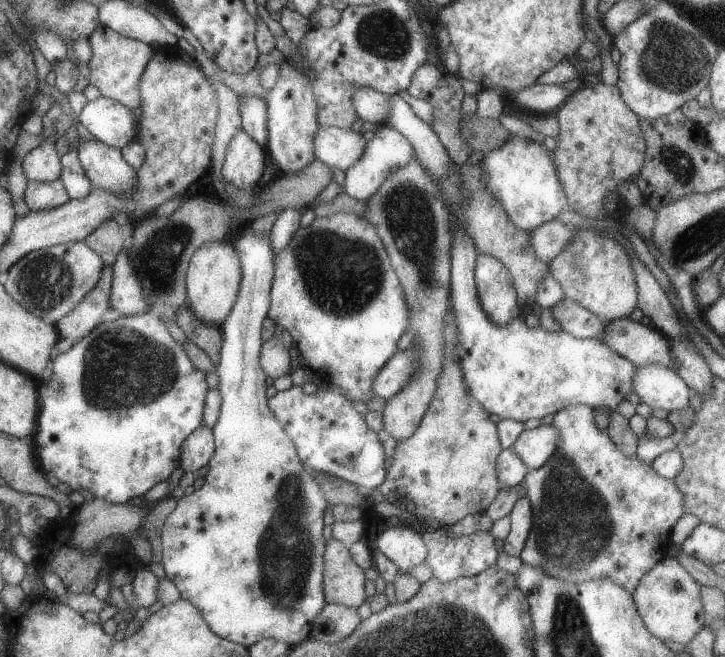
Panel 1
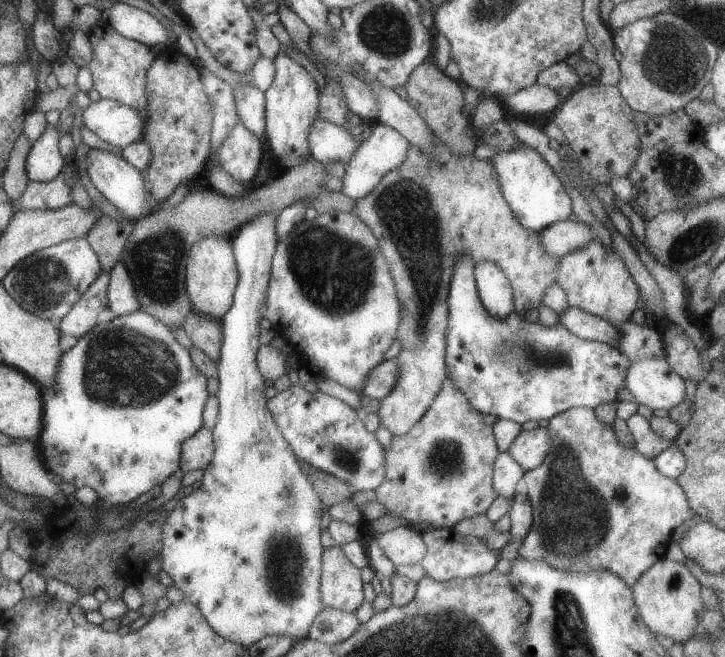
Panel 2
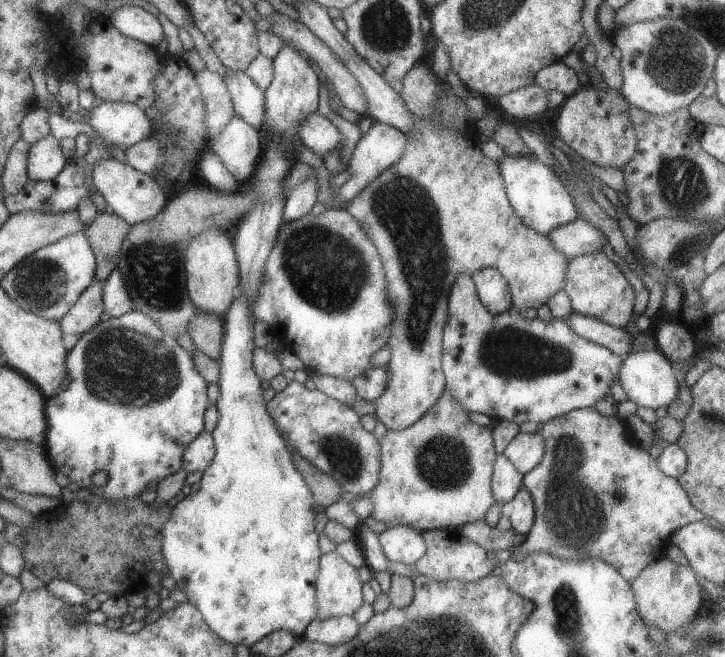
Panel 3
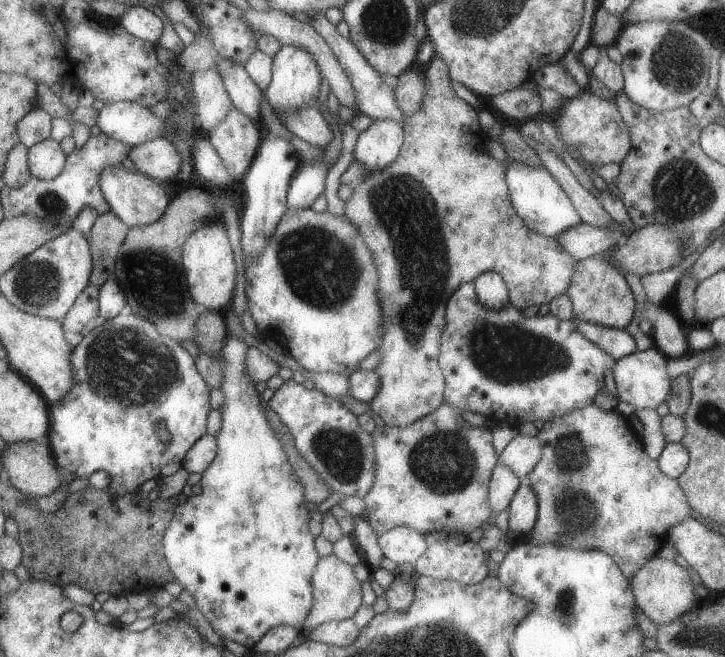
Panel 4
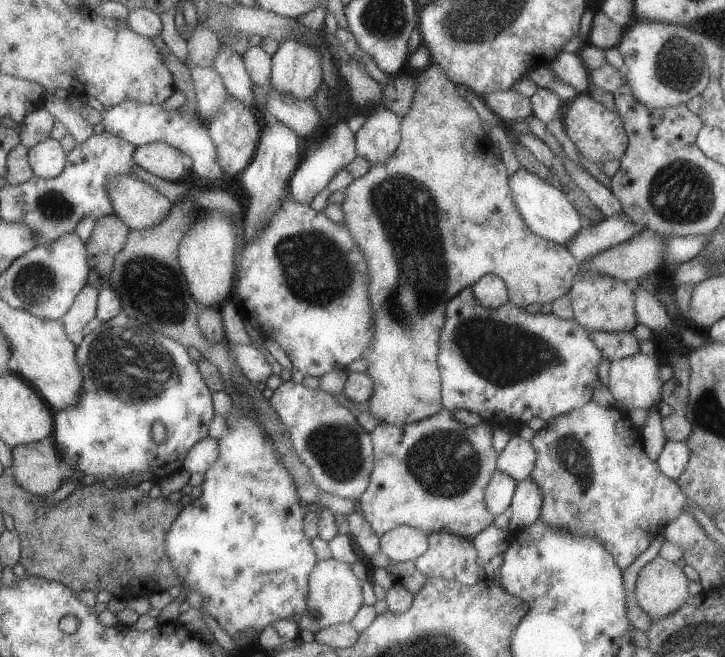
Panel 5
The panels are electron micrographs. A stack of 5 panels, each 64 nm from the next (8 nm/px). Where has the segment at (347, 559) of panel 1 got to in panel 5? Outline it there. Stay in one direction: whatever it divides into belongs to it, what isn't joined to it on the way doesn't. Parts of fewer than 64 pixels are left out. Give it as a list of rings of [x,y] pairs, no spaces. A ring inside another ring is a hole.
[[[333,557],[330,560],[317,562],[308,582],[308,601],[304,614],[297,623],[301,631],[310,630],[314,635],[320,630],[334,624],[351,623],[354,616],[362,609],[362,583],[354,575],[347,563],[338,562]]]

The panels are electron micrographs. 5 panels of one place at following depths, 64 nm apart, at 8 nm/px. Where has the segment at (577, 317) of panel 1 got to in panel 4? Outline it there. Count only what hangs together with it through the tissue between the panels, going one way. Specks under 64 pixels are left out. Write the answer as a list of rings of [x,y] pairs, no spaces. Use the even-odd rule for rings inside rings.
[[[575,318],[578,332],[616,360],[635,353],[636,342],[626,329],[608,328]]]

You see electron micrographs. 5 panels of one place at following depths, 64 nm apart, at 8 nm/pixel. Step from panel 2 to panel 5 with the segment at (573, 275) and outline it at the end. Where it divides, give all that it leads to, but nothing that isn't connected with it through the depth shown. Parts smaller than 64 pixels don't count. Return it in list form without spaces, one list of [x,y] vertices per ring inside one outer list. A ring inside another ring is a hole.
[[[580,264],[574,286],[569,292],[572,300],[573,319],[584,329],[592,332],[633,332],[639,321],[635,314],[634,294],[626,282],[614,280],[612,276],[604,276],[592,272]]]

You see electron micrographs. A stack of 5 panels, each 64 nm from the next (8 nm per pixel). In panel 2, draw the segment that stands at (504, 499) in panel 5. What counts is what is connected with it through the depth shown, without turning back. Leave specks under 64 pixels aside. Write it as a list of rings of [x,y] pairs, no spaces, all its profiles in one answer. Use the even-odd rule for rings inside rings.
[[[499,452],[494,462],[493,486],[497,496],[512,500],[518,482],[526,471],[508,452]]]

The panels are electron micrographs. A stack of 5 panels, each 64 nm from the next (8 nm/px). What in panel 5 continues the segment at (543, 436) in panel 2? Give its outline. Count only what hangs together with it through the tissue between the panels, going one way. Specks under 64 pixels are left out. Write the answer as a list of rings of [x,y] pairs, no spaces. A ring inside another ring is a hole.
[[[518,434],[506,444],[506,448],[498,454],[496,468],[504,474],[512,476],[516,482],[529,478],[536,464],[536,450],[531,442]]]

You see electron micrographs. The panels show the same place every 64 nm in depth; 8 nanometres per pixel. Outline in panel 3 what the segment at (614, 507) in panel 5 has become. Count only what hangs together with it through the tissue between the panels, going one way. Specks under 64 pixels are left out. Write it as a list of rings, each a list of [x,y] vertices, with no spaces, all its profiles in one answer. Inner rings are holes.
[[[595,407],[575,409],[564,414],[564,416],[558,416],[558,418],[548,420],[544,423],[540,436],[544,438],[544,457],[536,468],[523,476],[523,487],[528,488],[528,491],[532,494],[532,498],[534,498],[536,519],[524,543],[512,548],[513,551],[522,552],[522,554],[546,552],[546,554],[562,558],[562,560],[586,560],[590,556],[596,556],[596,558],[604,560],[606,564],[614,566],[624,576],[625,580],[632,583],[650,562],[658,560],[666,551],[671,549],[671,537],[678,528],[682,528],[682,526],[690,524],[690,522],[705,520],[705,517],[696,511],[696,508],[692,507],[684,488],[680,486],[678,480],[660,471],[657,460],[650,456],[644,448],[640,448],[640,444],[637,443],[629,432],[626,422],[620,420],[618,416],[603,416]]]

